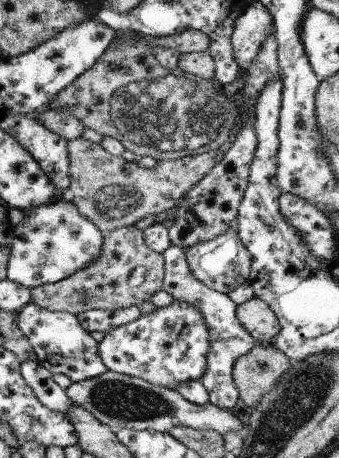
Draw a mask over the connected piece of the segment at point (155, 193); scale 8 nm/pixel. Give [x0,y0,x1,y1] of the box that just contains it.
[65,137,224,237]

